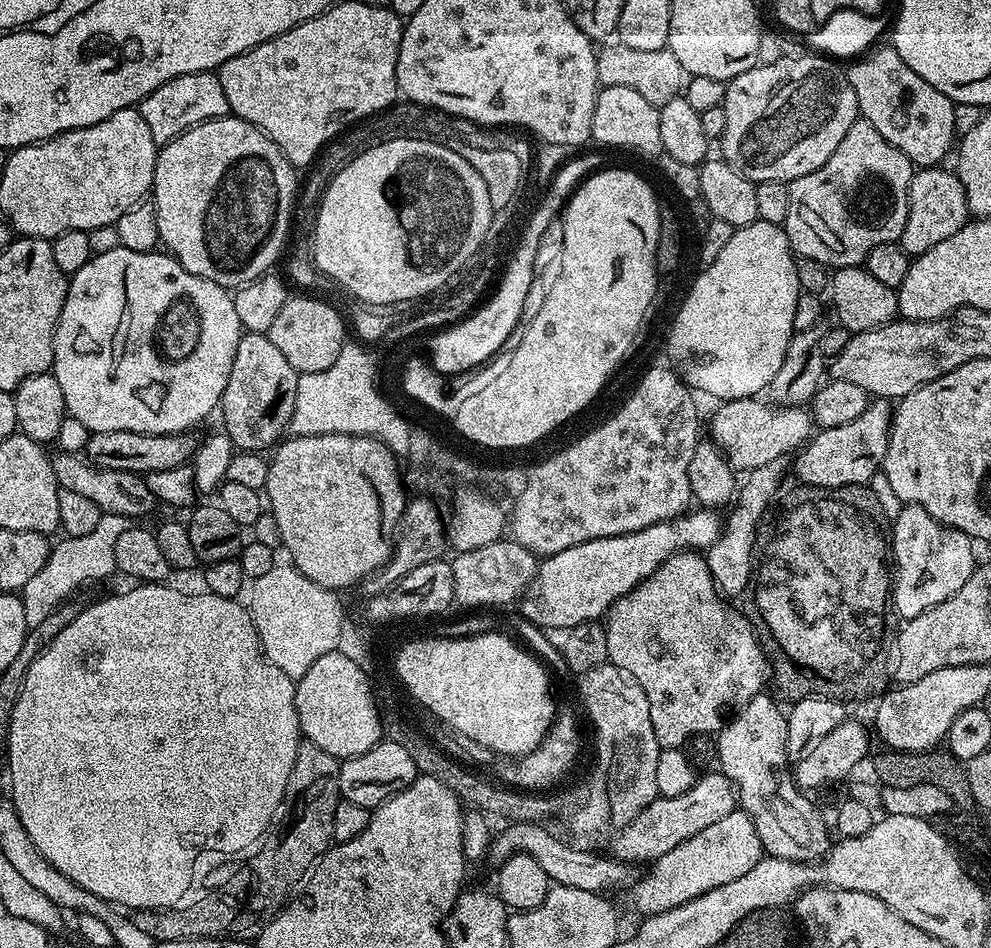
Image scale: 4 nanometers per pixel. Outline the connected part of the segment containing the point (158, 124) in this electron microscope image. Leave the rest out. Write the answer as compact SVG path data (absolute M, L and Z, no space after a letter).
M215 71L182 74L158 86L158 90L144 97L138 107L157 146L169 144L175 136L181 136L186 130L205 124L207 120L217 120L229 115L226 94Z

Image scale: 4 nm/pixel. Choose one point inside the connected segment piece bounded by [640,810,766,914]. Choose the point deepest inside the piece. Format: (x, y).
(728, 848)

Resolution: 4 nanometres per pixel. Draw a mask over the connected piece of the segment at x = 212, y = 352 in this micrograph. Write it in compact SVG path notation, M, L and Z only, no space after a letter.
M118 247L105 253L93 255L82 270L71 273L68 281L66 302L62 306L62 314L58 318L56 337L52 343L54 358L50 369L56 377L58 386L62 386L62 398L67 415L71 419L82 422L89 433L93 432L142 432L144 434L166 434L181 430L192 430L199 420L215 413L220 407L220 399L226 390L226 382L230 378L230 366L234 366L234 354L238 350L238 342L242 329L238 322L238 310L234 310L233 293L229 289L218 286L206 278L198 278L190 274L176 261L176 257L163 251L139 252Z

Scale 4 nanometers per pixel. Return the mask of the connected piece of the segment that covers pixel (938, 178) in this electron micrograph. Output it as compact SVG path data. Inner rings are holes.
M924 166L913 171L912 181L908 183L908 221L904 226L904 233L898 241L901 248L909 257L915 258L923 254L928 248L934 247L938 242L950 238L950 234L958 234L962 226L969 223L970 213L966 194L962 190L962 182L955 171L944 169L944 166Z

